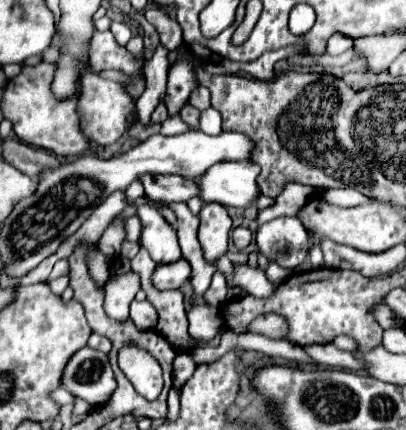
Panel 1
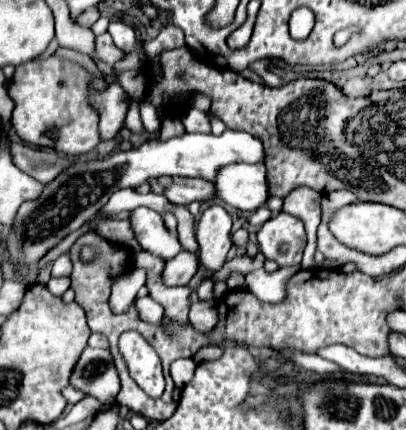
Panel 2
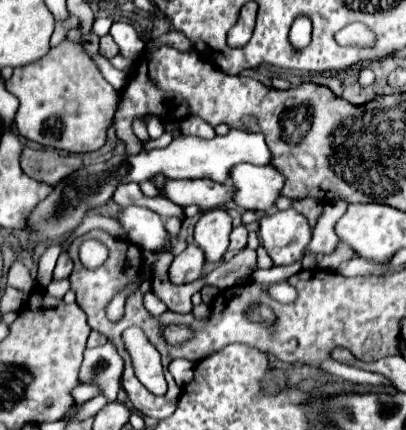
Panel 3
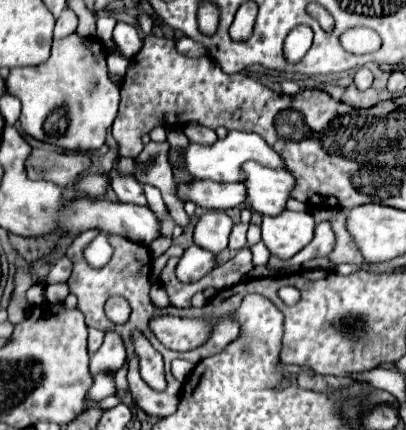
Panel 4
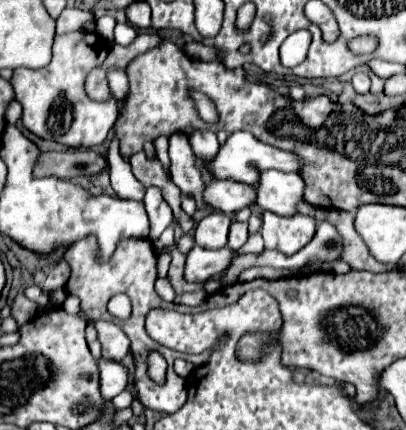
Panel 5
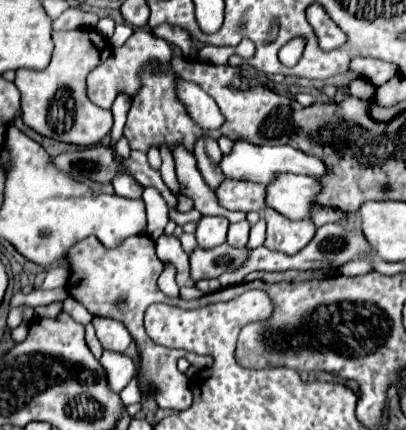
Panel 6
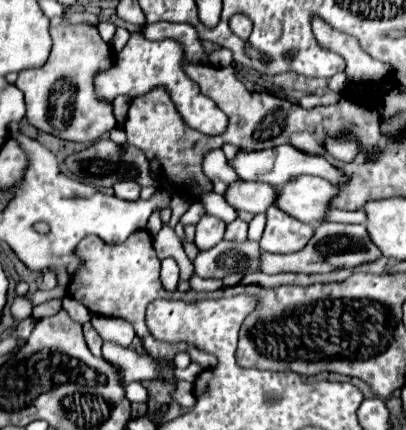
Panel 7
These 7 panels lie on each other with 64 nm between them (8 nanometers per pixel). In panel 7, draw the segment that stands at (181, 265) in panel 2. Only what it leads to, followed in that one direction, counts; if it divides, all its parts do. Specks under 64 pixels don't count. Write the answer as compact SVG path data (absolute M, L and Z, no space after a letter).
M222 240L214 248L204 250L194 260L200 278L224 278L228 274L250 274L260 270L260 244L252 240Z

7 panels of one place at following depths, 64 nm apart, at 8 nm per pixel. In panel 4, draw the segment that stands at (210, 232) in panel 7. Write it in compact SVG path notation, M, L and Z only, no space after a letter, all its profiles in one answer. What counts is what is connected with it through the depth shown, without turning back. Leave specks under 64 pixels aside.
M208 210L200 216L194 228L194 242L200 248L220 254L228 246L228 236L232 230L232 218L226 212Z

